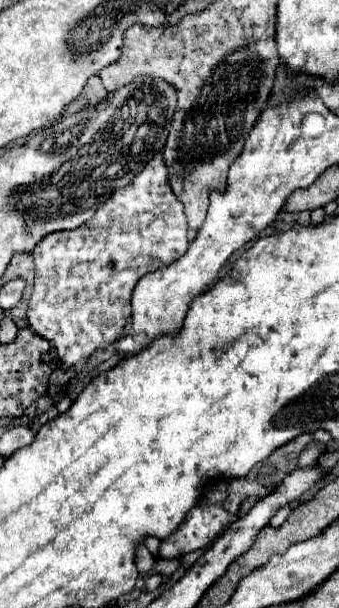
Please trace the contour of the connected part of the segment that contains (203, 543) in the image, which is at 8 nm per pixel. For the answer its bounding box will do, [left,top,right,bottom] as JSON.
[161,505,235,559]

